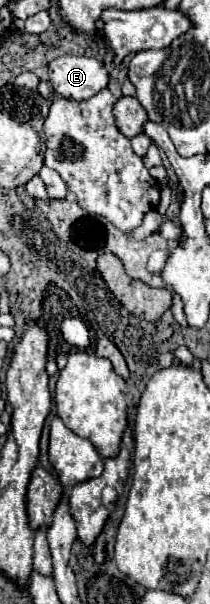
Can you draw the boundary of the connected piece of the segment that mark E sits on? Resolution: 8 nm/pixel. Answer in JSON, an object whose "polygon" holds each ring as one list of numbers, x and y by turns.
{"polygon":[[65,54,49,62,49,82,63,98,81,102,107,88,109,76,99,60]]}

